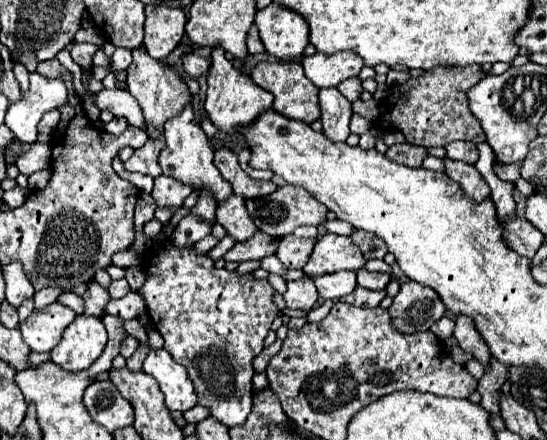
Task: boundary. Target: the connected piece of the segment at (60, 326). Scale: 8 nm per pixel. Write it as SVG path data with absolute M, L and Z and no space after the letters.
M53 302L43 310L33 312L27 320L19 322L19 332L33 352L51 352L75 316L77 314L71 308Z

